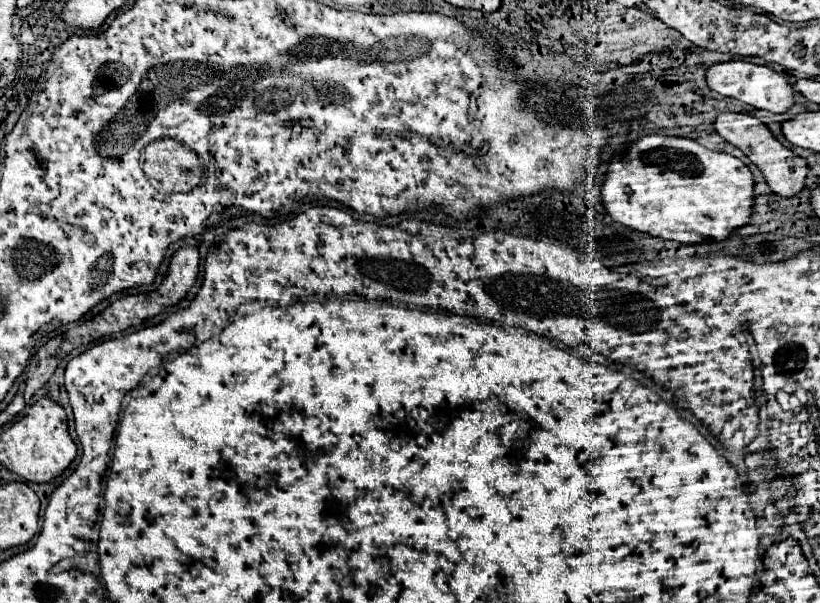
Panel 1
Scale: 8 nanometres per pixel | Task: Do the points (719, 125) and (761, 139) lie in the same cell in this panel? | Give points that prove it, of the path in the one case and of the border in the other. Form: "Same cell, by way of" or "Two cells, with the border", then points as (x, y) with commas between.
Same cell, by way of (740, 127), (747, 135)

